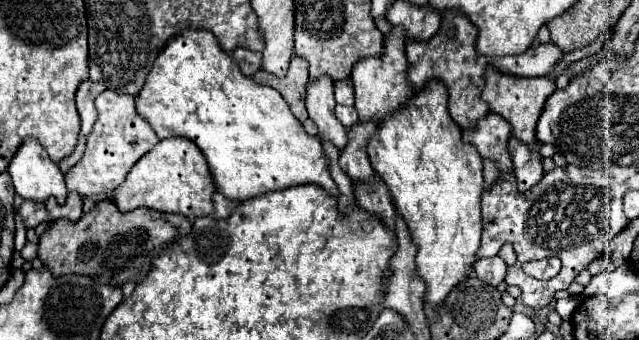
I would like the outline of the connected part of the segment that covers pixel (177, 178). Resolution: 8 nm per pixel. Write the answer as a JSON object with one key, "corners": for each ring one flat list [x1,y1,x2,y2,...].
{"corners":[[169,137,159,141,137,167,129,173,129,179,115,191,113,201,119,211,131,211,137,207,149,207,159,213,179,213,185,217,203,217,213,213,211,195,215,193,215,181,209,173,209,165,201,149,185,137]]}

